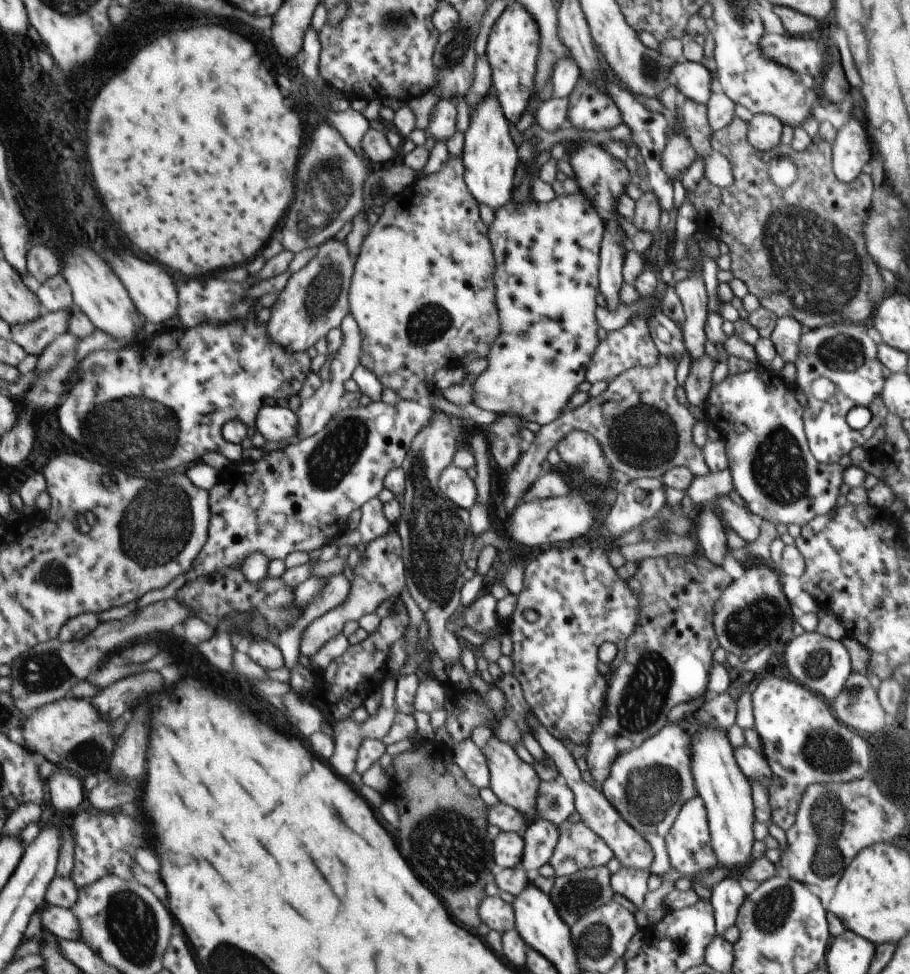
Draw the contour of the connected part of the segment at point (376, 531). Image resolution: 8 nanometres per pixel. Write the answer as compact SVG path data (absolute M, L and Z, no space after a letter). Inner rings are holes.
M377 497L367 501L359 508L360 520L357 528L347 536L349 544L364 544L374 541L391 530L390 522L383 516L382 503Z

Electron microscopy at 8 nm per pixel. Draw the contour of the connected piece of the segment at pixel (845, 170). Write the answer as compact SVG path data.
M849 120L847 124L836 129L830 149L834 174L843 183L853 181L861 172L861 166L871 156L867 134L855 120Z

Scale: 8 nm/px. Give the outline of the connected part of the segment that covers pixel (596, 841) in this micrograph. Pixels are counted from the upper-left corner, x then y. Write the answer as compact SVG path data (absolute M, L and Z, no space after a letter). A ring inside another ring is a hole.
M563 822L558 829L558 839L548 863L553 867L555 878L566 877L573 873L607 864L614 854L611 849L592 831L583 824Z

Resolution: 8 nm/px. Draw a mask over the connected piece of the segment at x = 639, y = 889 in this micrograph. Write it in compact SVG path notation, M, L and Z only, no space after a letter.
M620 867L610 877L611 890L623 898L627 898L636 908L641 908L645 893L648 891L645 885L649 870L633 870Z

